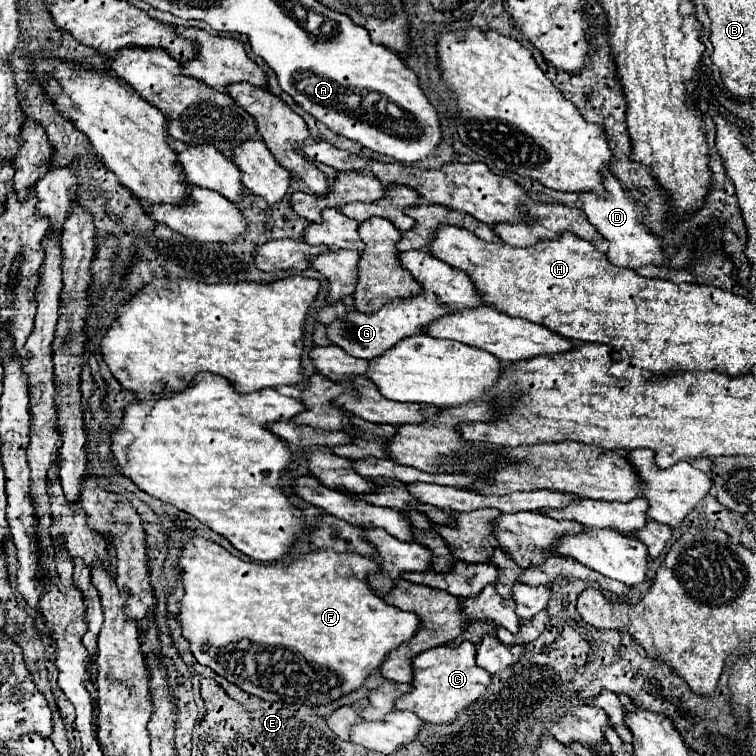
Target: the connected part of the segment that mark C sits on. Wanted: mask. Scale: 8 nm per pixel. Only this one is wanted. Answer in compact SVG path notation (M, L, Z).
M462 641L458 647L434 647L412 659L414 681L412 691L398 697L394 707L408 709L416 713L426 723L450 723L458 717L458 713L468 707L474 699L480 697L480 687L490 685L490 675L482 671L476 663L476 645L470 641Z

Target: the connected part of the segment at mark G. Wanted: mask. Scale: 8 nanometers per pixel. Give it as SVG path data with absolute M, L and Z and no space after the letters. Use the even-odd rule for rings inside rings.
M420 249L402 251L398 253L398 261L404 269L410 271L412 279L420 283L422 293L412 299L394 299L374 313L360 313L354 309L346 315L340 315L330 325L326 325L326 337L334 345L342 347L348 355L358 357L358 359L374 359L376 355L382 355L386 349L394 347L400 339L410 337L414 333L422 333L422 329L430 321L446 313L484 305L482 297L476 293L476 287L466 277L466 273L454 267L448 267L440 259L434 259L428 251L420 251Z

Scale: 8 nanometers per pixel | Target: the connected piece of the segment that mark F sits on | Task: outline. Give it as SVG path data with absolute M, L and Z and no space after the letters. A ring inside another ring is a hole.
M188 537L182 541L182 553L178 559L180 575L182 575L182 587L184 587L184 597L180 601L180 611L176 615L176 621L182 625L182 637L188 641L192 655L200 665L210 667L216 675L224 677L226 681L238 685L242 691L256 695L264 701L282 701L282 703L310 703L310 705L324 705L334 699L340 699L342 695L358 689L366 677L370 675L372 669L378 669L382 659L394 651L398 645L402 645L406 639L414 635L418 629L418 617L414 613L404 613L398 607L392 607L384 603L380 597L374 595L374 591L368 587L366 575L376 573L378 565L362 555L354 553L336 553L332 549L316 549L300 559L292 561L274 561L274 563L254 563L254 561L242 561L234 555L230 555L224 547L206 541L202 537Z

